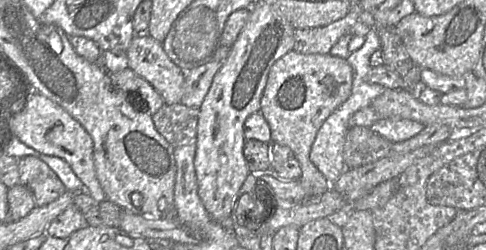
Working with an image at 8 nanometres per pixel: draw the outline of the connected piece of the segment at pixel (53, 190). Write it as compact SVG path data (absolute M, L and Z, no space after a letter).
M25 156L19 159L19 184L28 187L34 196L35 205L47 205L59 198L66 188L58 176L40 159Z

